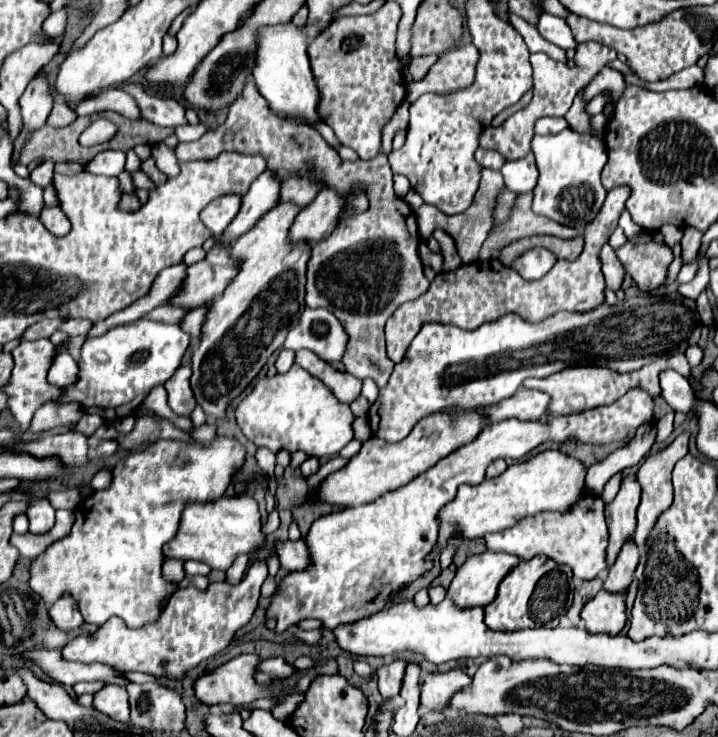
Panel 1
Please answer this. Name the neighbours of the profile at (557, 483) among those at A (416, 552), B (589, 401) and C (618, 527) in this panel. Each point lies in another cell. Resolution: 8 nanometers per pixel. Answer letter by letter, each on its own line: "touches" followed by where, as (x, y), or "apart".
A: touches (450, 501)
B: apart
C: apart

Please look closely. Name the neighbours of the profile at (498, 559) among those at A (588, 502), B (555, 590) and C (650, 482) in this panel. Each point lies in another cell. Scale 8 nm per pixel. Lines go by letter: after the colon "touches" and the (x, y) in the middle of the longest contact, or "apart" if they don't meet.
A: touches (505, 552)
B: touches (501, 581)
C: apart

